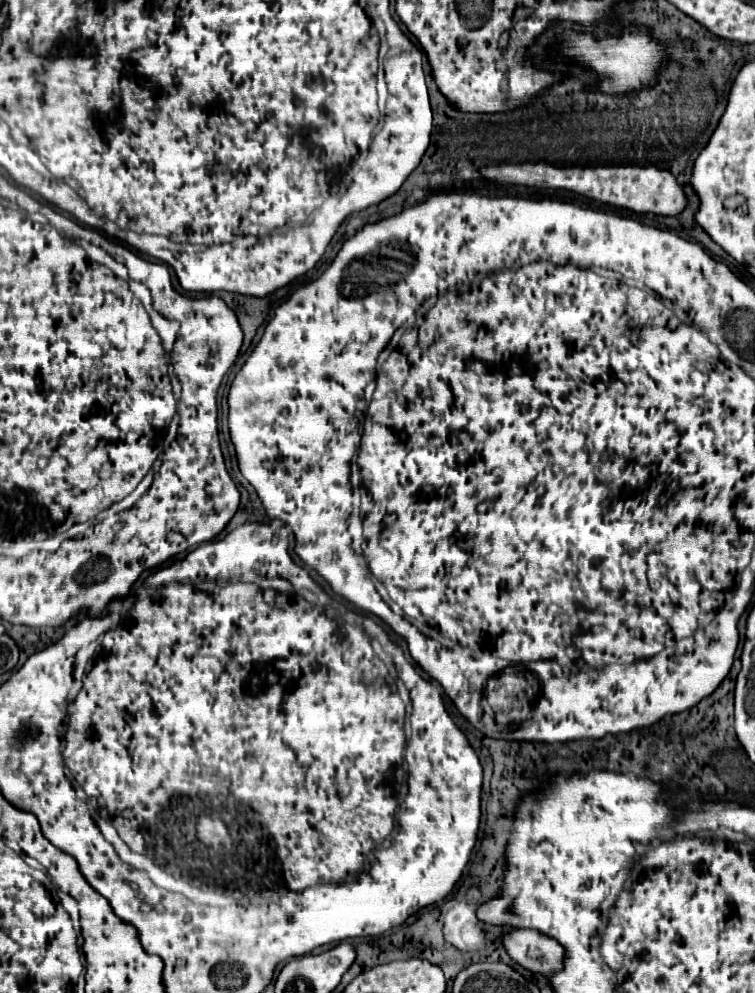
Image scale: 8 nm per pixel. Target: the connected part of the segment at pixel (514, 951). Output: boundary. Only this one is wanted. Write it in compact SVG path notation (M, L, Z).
M508 930L502 934L502 946L514 962L530 972L552 974L562 966L564 948L536 930Z

